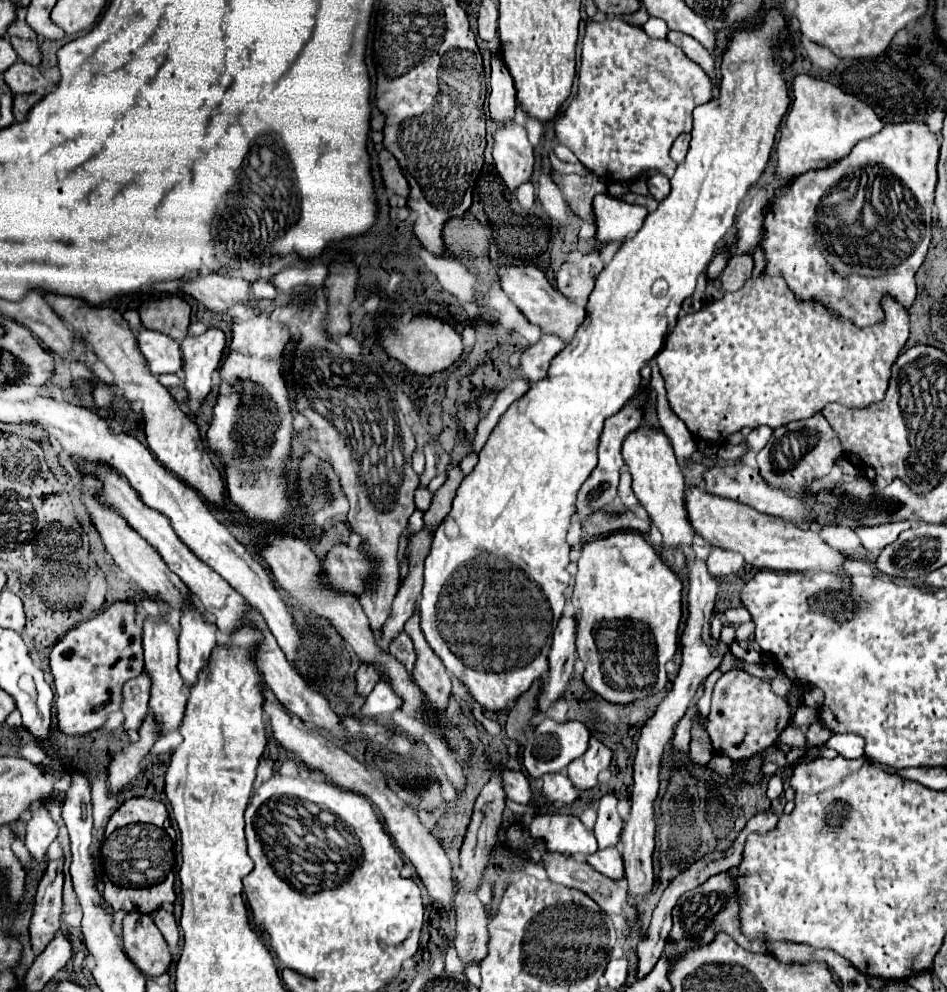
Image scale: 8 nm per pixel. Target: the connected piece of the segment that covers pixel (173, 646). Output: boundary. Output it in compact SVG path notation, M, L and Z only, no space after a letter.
M162 616L148 618L144 622L144 660L146 660L144 670L148 672L148 676L152 680L150 714L156 720L160 736L164 736L170 730L178 730L188 698L182 692L184 682L182 682L180 672L178 672L178 642L176 642L172 628L162 620Z

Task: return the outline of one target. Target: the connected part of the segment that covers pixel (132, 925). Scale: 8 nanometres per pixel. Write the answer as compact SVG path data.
M144 912L124 916L124 950L146 976L164 974L172 962L168 944L162 940L152 916Z

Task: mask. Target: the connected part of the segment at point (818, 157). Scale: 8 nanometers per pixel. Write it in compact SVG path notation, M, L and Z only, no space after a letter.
M808 74L792 78L792 102L784 116L784 128L790 136L782 136L776 144L774 178L790 182L812 168L826 168L850 154L852 146L882 130L880 118L874 110L856 96L844 94L826 80L816 80Z

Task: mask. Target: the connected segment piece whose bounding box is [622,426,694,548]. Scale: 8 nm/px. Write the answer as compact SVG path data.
M640 426L622 444L622 456L632 474L632 490L640 504L646 508L652 524L662 532L662 544L666 548L692 546L694 528L690 528L684 504L686 484L670 440L662 432L656 432L648 426Z

